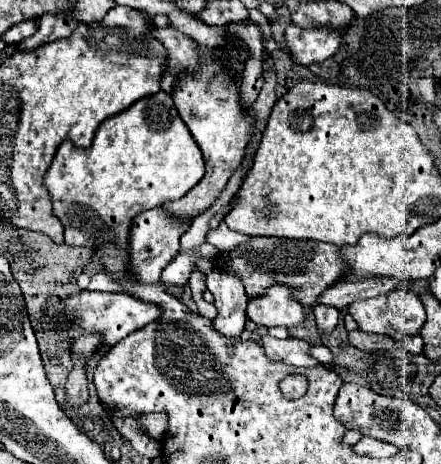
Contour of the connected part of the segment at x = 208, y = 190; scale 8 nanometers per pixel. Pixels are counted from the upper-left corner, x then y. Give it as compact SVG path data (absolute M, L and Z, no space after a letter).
M200 53L200 73L198 75L180 75L180 81L174 89L174 105L186 123L188 131L192 133L194 141L198 143L204 163L206 163L206 173L204 177L180 199L164 203L162 209L180 221L190 223L194 217L204 213L222 193L226 187L226 181L232 177L232 173L242 165L244 159L244 149L248 143L248 137L252 133L250 129L250 113L244 111L238 103L238 89L222 73L222 65L214 57L208 57L206 53Z

